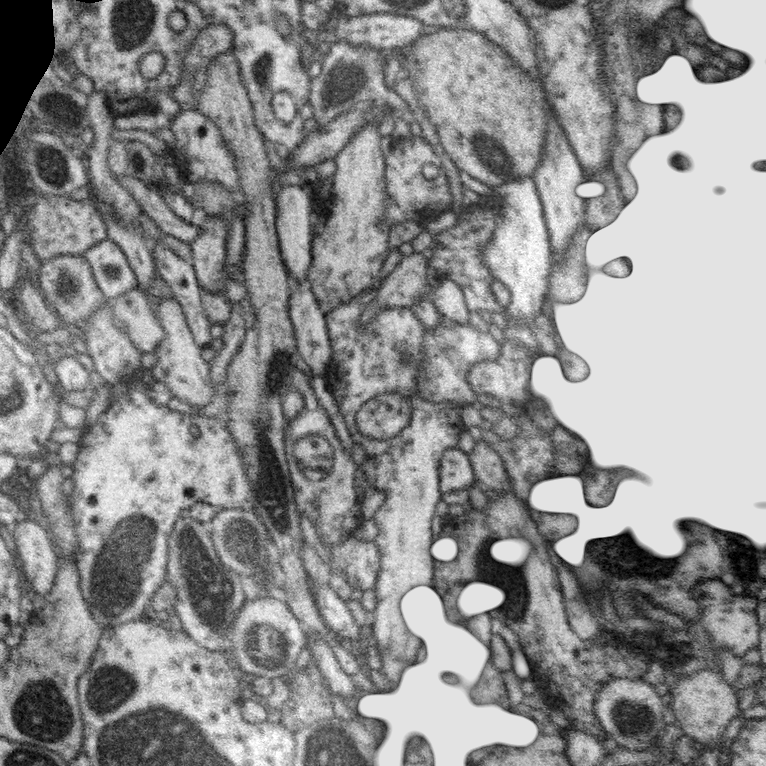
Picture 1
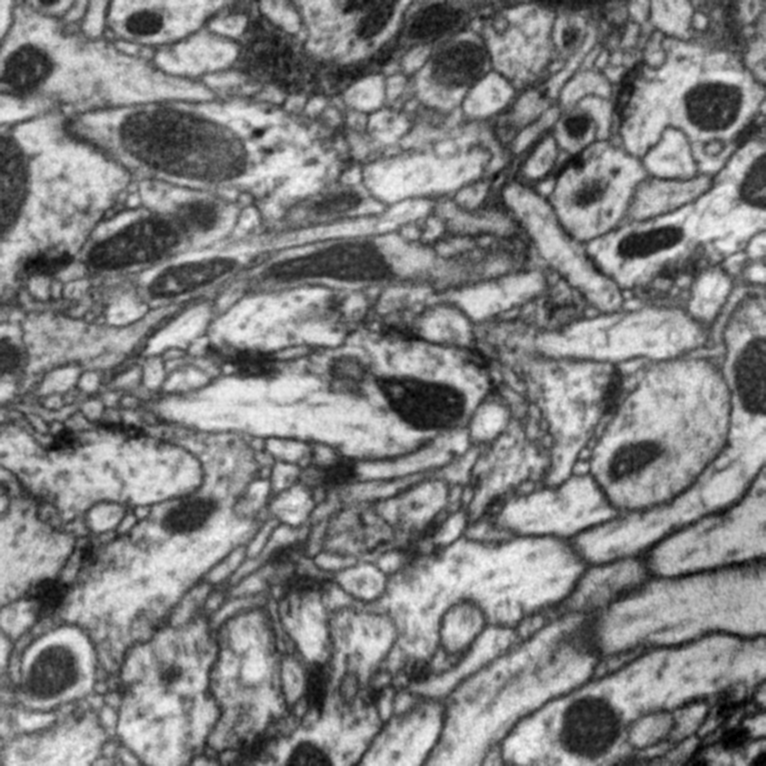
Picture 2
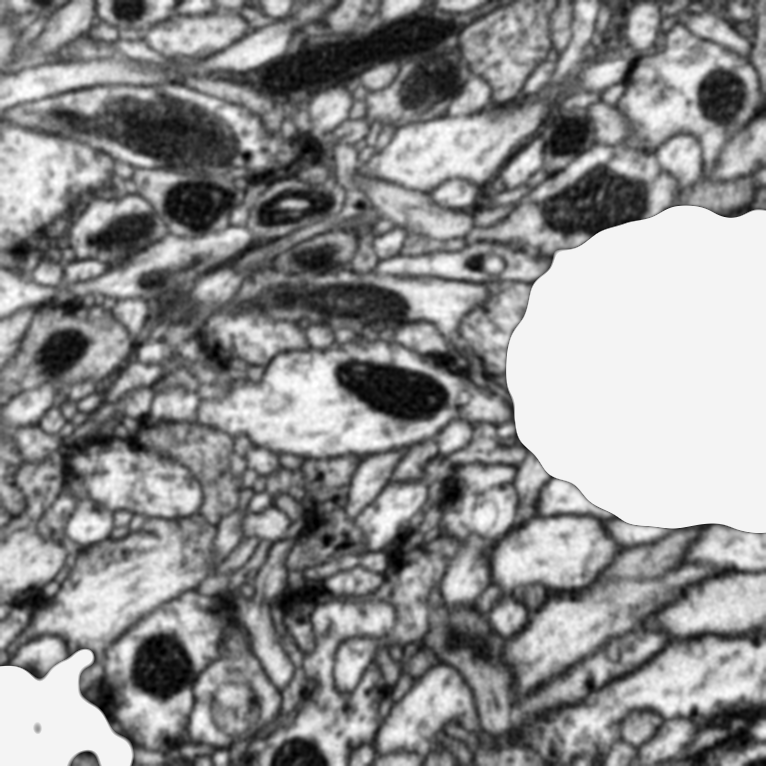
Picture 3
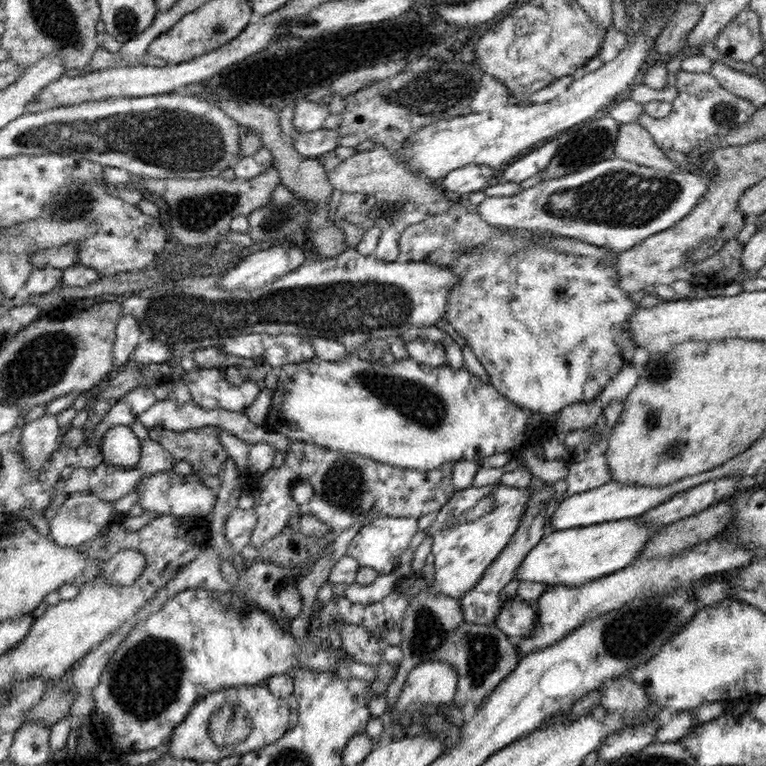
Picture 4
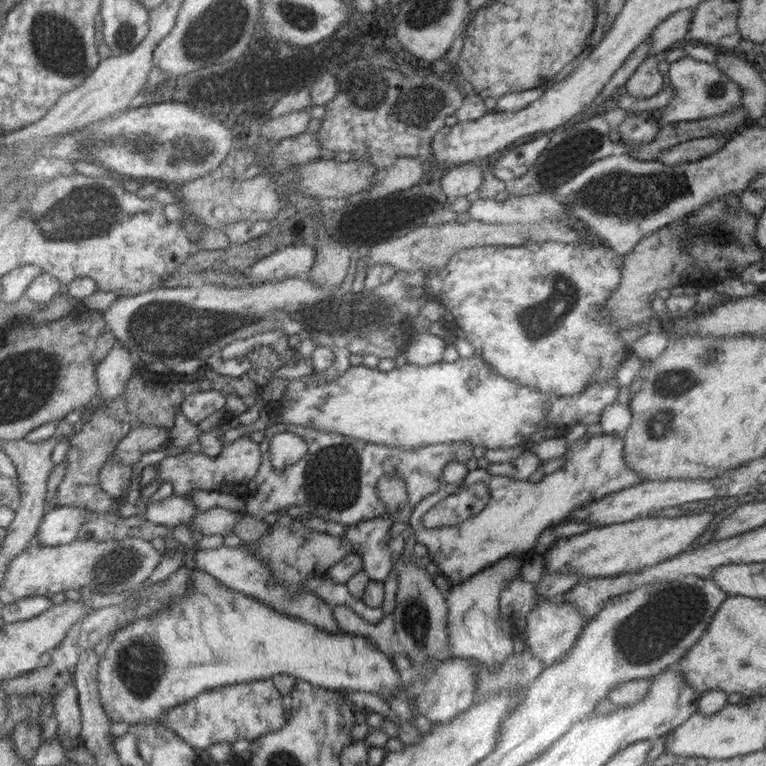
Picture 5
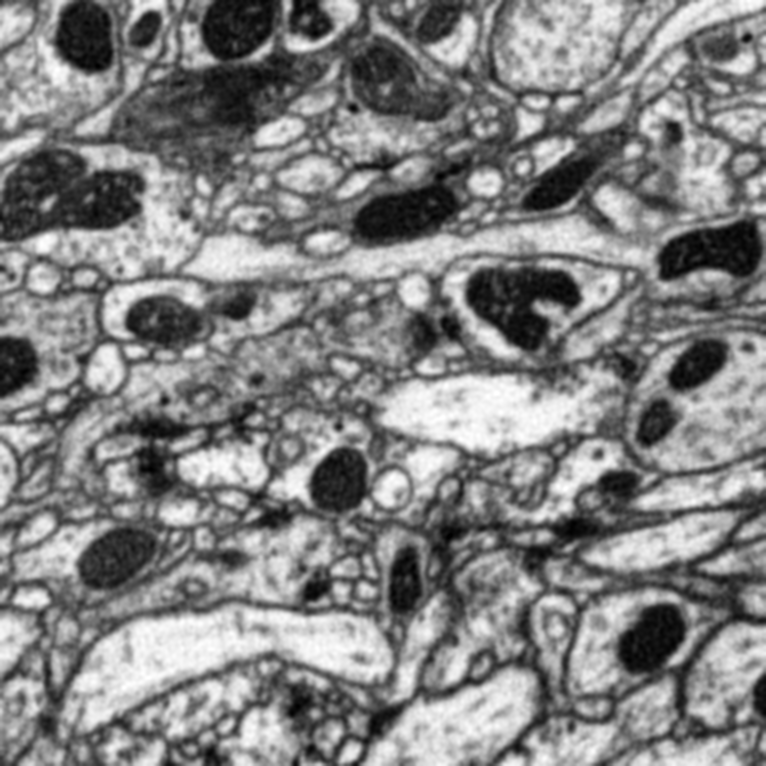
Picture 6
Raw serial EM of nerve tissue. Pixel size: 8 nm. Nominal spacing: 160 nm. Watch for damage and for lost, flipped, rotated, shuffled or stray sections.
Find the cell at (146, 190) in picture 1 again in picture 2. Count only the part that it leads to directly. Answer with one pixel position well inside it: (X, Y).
(591, 82)

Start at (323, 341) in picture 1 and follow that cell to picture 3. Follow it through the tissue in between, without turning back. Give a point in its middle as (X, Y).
(426, 339)

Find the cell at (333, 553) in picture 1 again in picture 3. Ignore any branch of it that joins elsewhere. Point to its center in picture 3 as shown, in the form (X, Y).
(174, 404)

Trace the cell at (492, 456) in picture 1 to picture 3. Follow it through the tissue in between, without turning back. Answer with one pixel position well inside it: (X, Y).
(270, 525)

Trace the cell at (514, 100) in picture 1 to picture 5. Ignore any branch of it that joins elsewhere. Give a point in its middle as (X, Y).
(709, 408)

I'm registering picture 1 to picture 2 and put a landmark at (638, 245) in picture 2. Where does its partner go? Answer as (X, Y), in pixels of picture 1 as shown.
(272, 104)

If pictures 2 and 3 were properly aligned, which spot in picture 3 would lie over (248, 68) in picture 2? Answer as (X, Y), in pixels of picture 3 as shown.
(238, 57)

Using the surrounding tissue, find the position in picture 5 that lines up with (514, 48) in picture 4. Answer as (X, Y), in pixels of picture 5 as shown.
(492, 54)

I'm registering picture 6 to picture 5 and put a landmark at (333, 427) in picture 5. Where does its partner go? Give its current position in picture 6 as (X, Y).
(338, 428)

